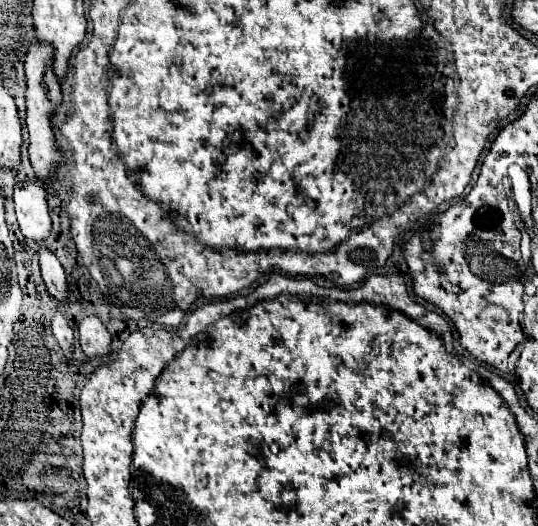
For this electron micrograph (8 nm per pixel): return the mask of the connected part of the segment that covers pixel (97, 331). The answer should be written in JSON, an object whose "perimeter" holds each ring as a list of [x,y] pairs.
{"perimeter":[[[89,315],[79,323],[79,345],[87,357],[103,357],[109,353],[111,335],[97,315]]]}

